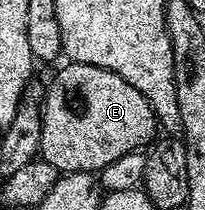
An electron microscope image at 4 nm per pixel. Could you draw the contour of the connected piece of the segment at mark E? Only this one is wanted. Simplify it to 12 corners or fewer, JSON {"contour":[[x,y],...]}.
{"contour":[[72,62],[41,105],[39,156],[100,173],[158,135],[131,82]]}

